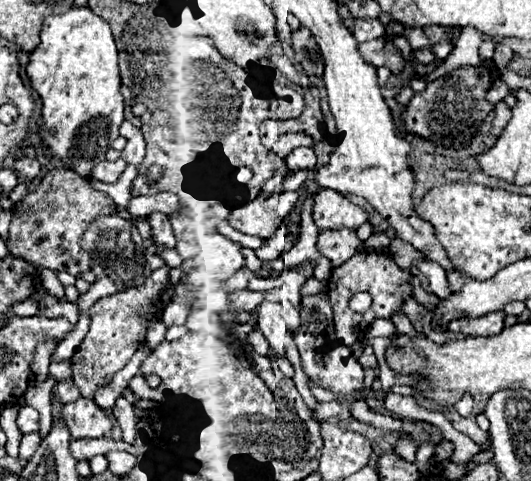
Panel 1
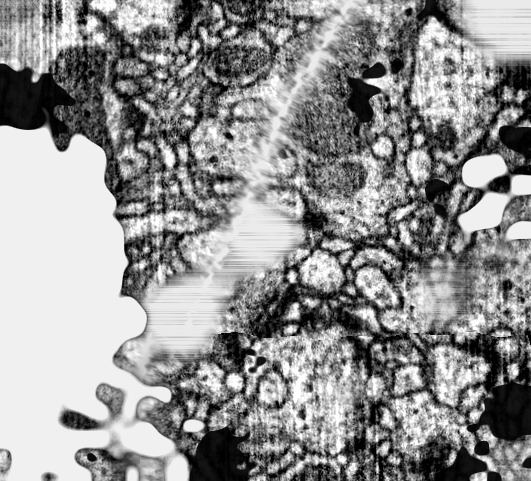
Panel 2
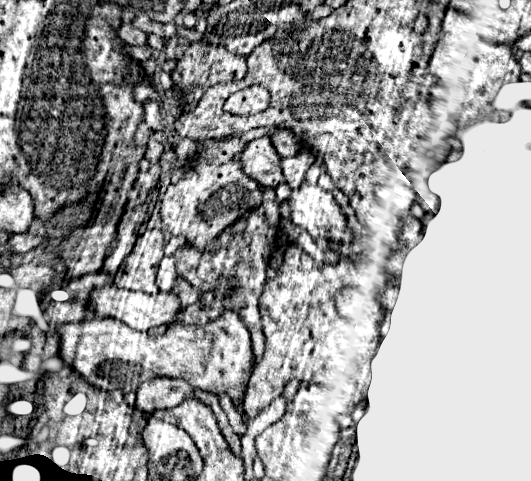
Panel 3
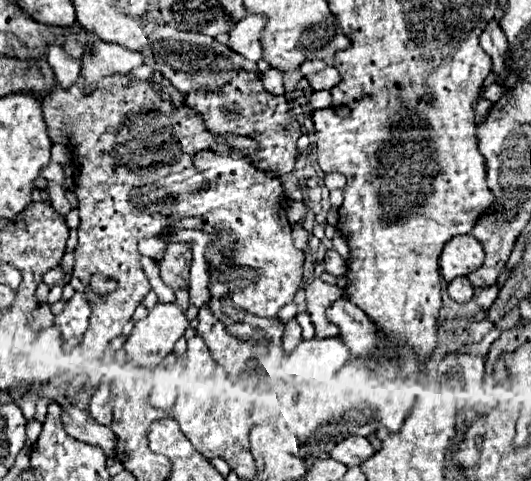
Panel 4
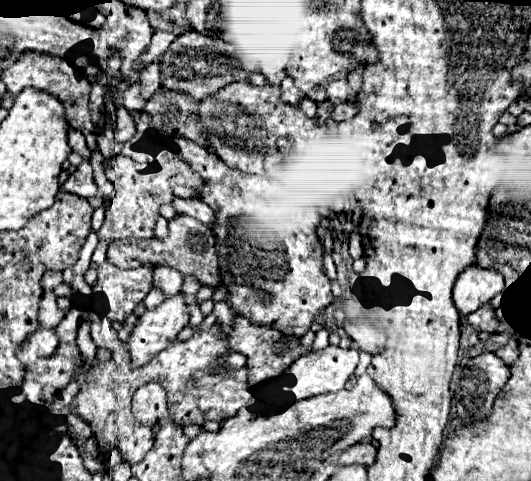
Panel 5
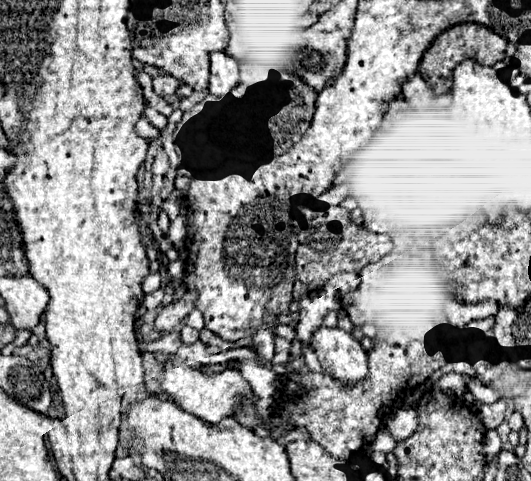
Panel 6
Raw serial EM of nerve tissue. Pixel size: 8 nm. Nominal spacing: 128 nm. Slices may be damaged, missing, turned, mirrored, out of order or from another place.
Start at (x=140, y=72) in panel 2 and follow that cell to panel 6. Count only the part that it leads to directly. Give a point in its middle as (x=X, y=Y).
(x=164, y=86)

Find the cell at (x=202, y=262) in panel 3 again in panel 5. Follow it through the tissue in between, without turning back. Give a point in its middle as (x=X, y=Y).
(x=270, y=353)

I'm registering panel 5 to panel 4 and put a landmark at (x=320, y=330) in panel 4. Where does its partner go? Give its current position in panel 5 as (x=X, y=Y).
(x=349, y=341)

